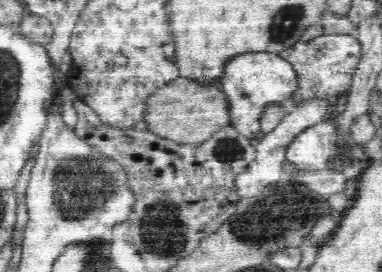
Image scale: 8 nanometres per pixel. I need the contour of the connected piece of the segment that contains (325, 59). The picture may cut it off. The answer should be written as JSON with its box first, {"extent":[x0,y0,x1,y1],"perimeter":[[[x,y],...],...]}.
{"extent":[278,34,362,106],"perimeter":[[[332,34],[315,37],[307,42],[296,42],[278,53],[292,64],[297,75],[298,87],[290,96],[290,102],[300,106],[306,99],[341,99],[352,87],[354,71],[362,57],[362,44],[350,34]]]}

